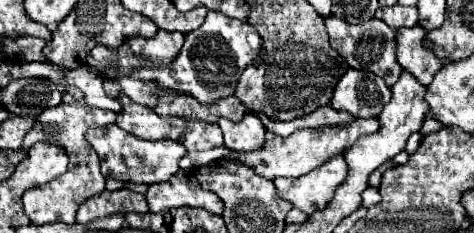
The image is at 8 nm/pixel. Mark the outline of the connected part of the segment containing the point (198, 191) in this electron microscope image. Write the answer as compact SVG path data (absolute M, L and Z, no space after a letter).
M179 169L173 179L149 185L147 203L151 213L167 211L173 207L201 207L211 213L223 215L223 203L217 195L199 187L195 175L191 171Z

